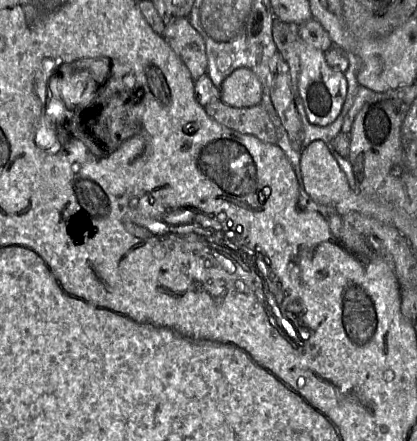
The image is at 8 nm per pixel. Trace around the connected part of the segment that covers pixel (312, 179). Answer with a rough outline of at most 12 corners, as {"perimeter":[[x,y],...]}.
{"perimeter":[[323,141],[302,150],[304,188],[340,216],[358,212],[381,220],[382,204],[351,189]]}

